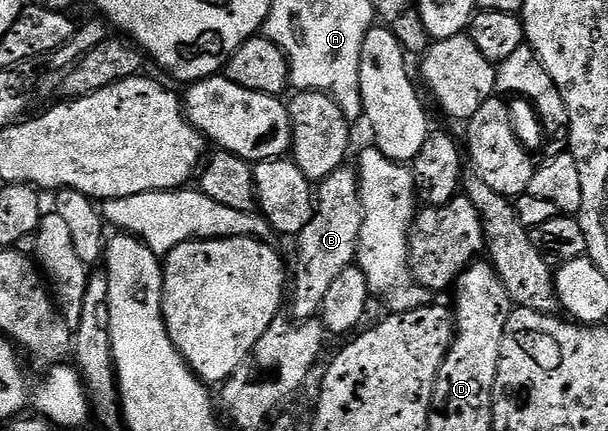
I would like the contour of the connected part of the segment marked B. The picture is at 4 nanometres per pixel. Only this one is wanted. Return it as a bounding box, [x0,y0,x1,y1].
[289,165,362,320]

